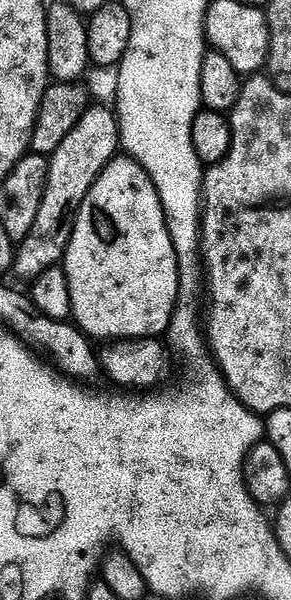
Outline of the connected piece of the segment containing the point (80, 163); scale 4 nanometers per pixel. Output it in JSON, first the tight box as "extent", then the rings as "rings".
{"extent":[49,106,121,201],"rings":[[[90,106],[71,133],[63,138],[62,144],[49,156],[49,195],[74,195],[77,201],[84,199],[91,185],[103,173],[103,169],[118,154],[121,145],[121,128],[117,126],[117,116],[105,107]]]}

